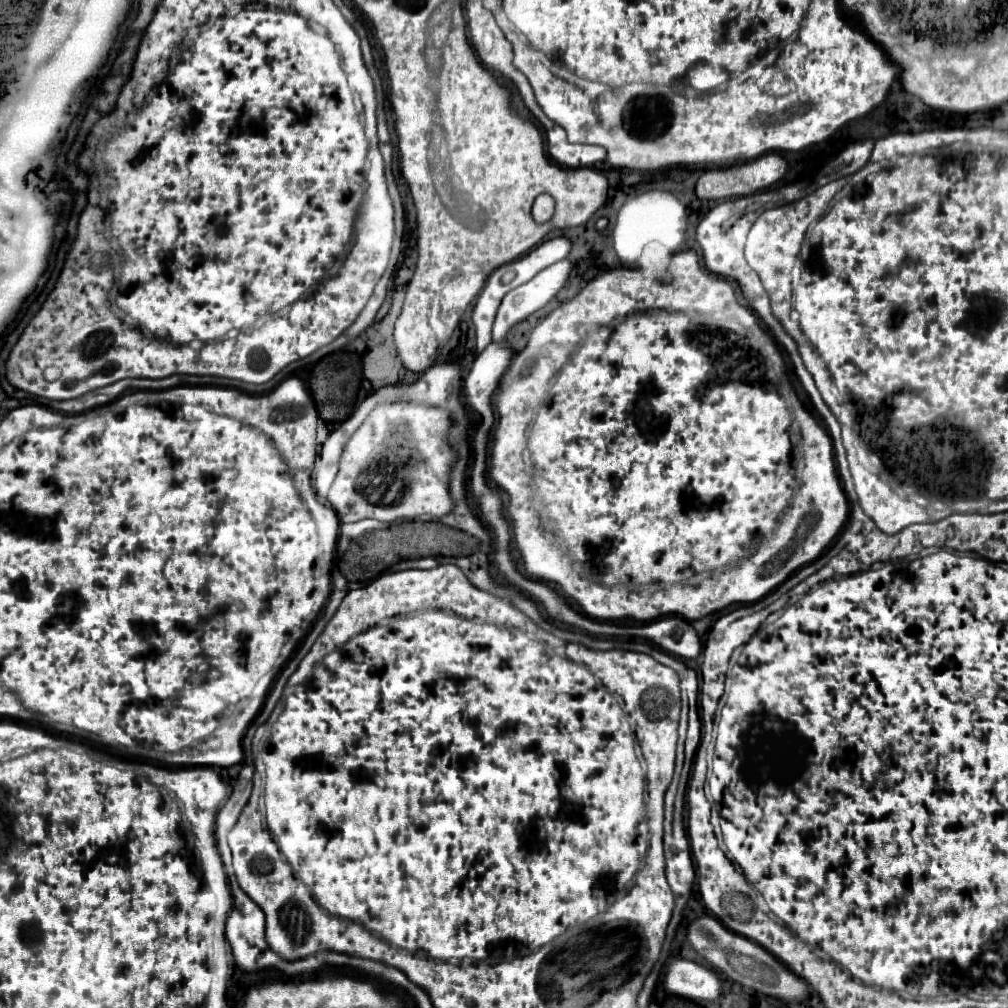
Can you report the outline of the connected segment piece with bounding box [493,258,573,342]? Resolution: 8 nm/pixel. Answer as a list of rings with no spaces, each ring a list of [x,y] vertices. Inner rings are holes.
[[[569,258],[549,266],[547,270],[541,270],[535,274],[535,278],[507,294],[499,306],[499,314],[495,318],[493,326],[493,340],[505,340],[507,332],[513,328],[513,324],[525,320],[535,310],[543,308],[567,282],[569,274],[573,270],[573,262]]]

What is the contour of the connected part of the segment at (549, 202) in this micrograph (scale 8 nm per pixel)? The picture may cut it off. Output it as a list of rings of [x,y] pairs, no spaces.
[[[541,194],[533,204],[533,218],[537,222],[547,222],[553,214],[553,198],[547,194]]]

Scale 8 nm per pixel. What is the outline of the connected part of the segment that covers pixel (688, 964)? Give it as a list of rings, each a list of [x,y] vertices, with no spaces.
[[[675,960],[663,980],[669,992],[691,1000],[717,1000],[723,994],[723,982],[719,976],[697,962]]]

